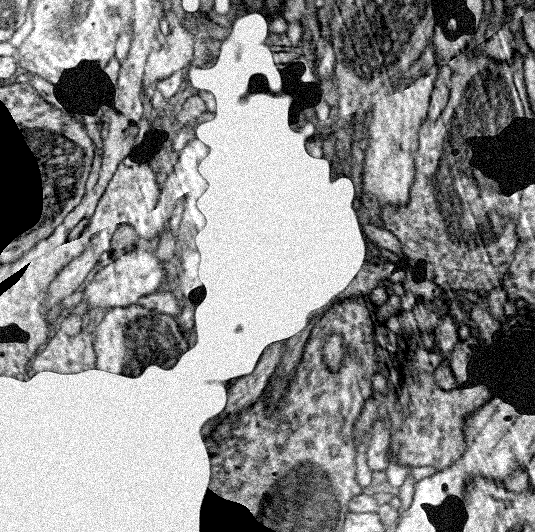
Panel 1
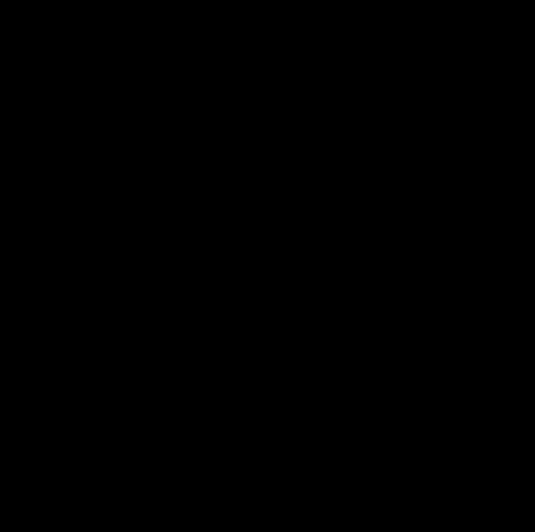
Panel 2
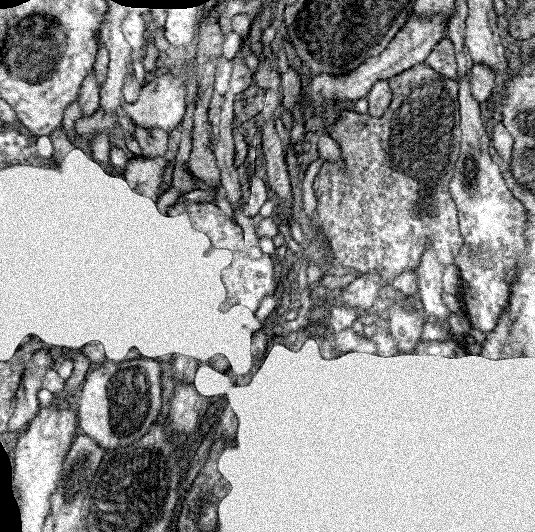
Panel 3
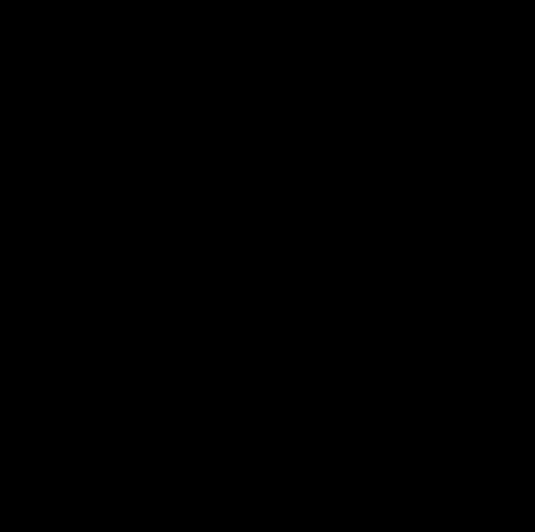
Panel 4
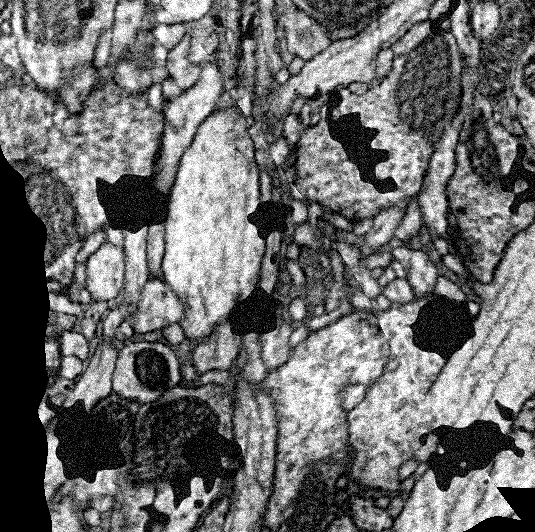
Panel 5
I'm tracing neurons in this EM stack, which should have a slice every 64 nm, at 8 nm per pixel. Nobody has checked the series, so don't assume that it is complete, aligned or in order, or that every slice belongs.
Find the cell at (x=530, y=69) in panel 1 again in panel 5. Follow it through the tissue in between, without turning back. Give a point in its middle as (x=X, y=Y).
(x=485, y=18)

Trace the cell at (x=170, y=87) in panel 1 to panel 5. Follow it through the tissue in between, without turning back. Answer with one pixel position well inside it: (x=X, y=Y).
(x=187, y=75)

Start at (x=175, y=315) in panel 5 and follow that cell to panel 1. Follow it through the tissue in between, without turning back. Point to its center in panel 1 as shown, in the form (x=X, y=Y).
(x=125, y=281)

